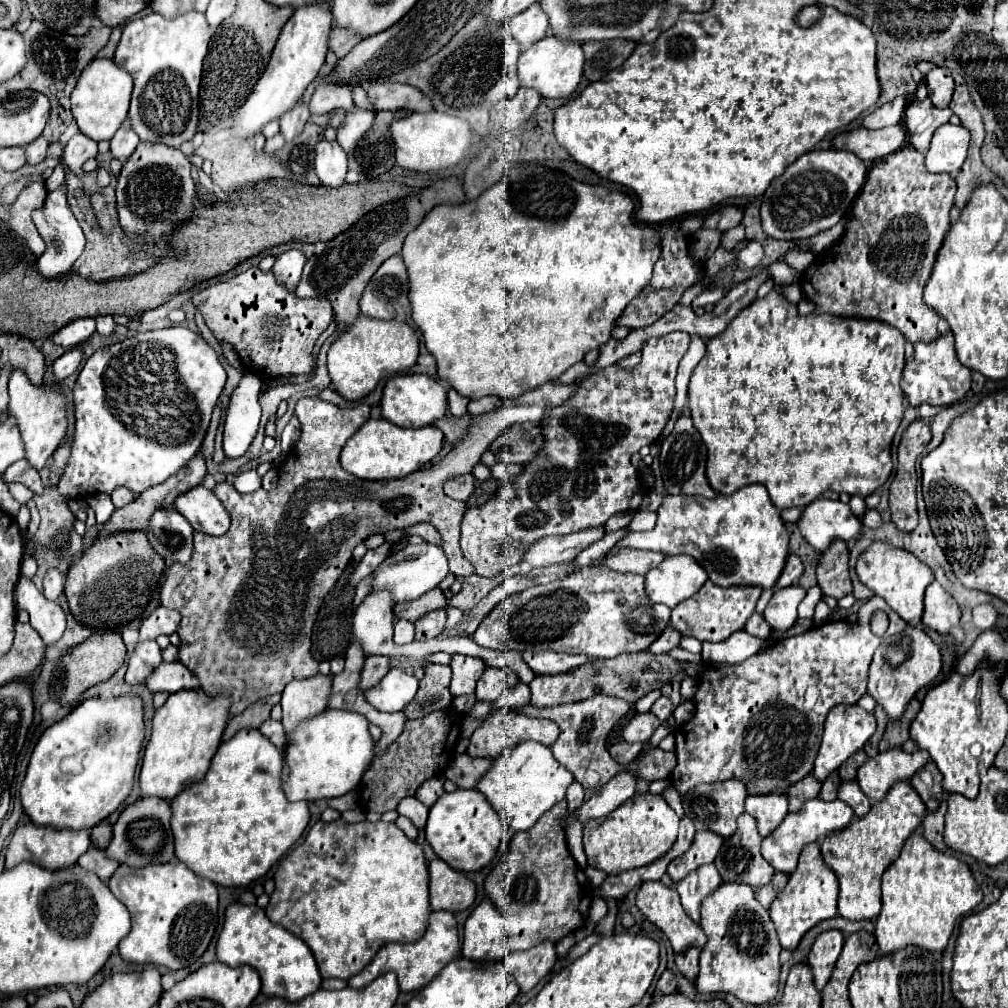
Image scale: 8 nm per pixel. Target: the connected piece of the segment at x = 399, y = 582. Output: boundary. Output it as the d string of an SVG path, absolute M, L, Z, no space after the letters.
M422 543L422 545L406 545L404 549L386 557L374 571L370 581L370 591L386 589L392 593L392 605L414 601L428 593L430 589L438 587L438 583L448 575L448 561L440 547Z

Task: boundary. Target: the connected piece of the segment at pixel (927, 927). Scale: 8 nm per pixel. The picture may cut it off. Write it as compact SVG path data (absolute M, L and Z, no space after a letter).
M914 833L890 869L882 875L882 911L876 919L876 941L882 955L904 947L942 953L958 923L982 903L982 891L966 863L936 851L920 833Z

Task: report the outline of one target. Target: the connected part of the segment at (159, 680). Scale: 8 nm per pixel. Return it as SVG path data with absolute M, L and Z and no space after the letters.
M162 663L154 675L146 681L146 687L152 693L178 693L178 691L188 691L188 689L200 689L198 677L190 673L184 665L176 663Z

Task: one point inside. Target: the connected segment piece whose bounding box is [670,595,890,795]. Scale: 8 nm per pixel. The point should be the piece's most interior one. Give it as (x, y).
(762, 720)

